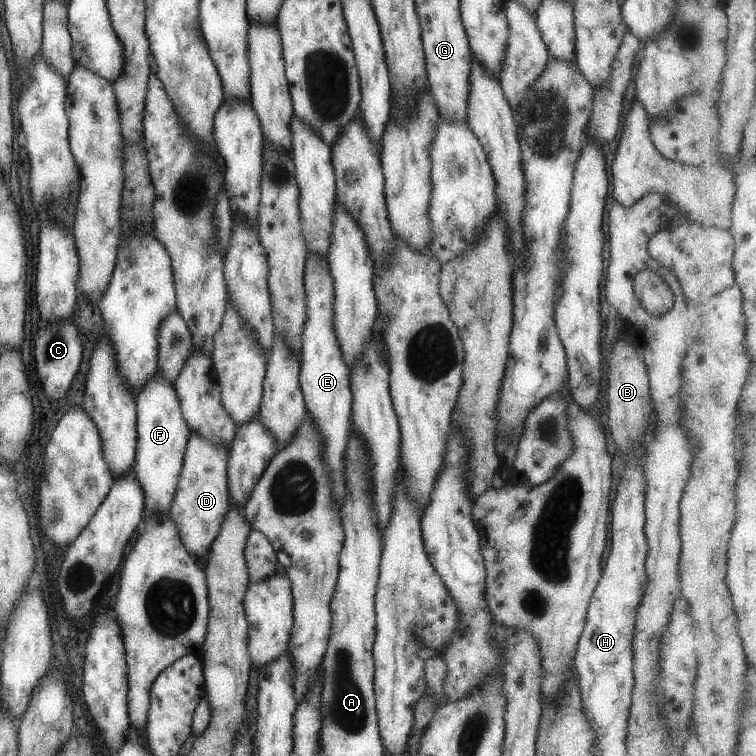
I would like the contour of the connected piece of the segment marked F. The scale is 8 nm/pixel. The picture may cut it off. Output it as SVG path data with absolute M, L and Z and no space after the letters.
M153 373L134 396L136 402L136 447L132 475L144 494L143 517L168 512L182 467L190 433L182 417L178 396L171 382Z

